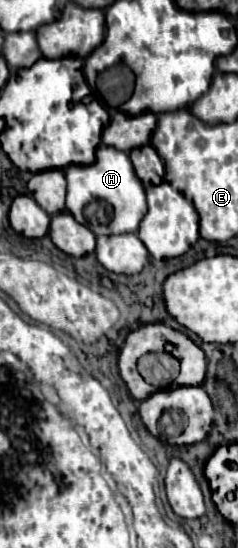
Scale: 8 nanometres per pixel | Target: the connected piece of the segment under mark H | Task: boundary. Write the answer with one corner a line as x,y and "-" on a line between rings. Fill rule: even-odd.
99,145
97,159
91,165
69,165
63,169
67,177
67,211
87,227
105,225
105,229
91,229
97,237
99,235
115,235
115,233
135,233
143,215
147,213
145,189
143,183
135,177
131,159
127,153
119,149
111,149
109,145
-
91,201
105,201
111,205
109,215
85,215
85,205

